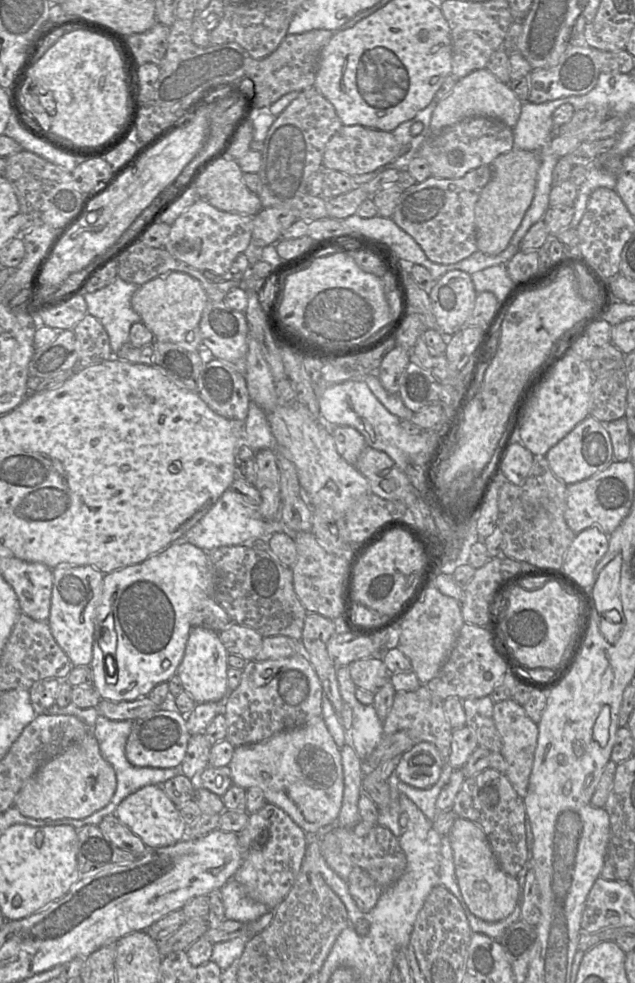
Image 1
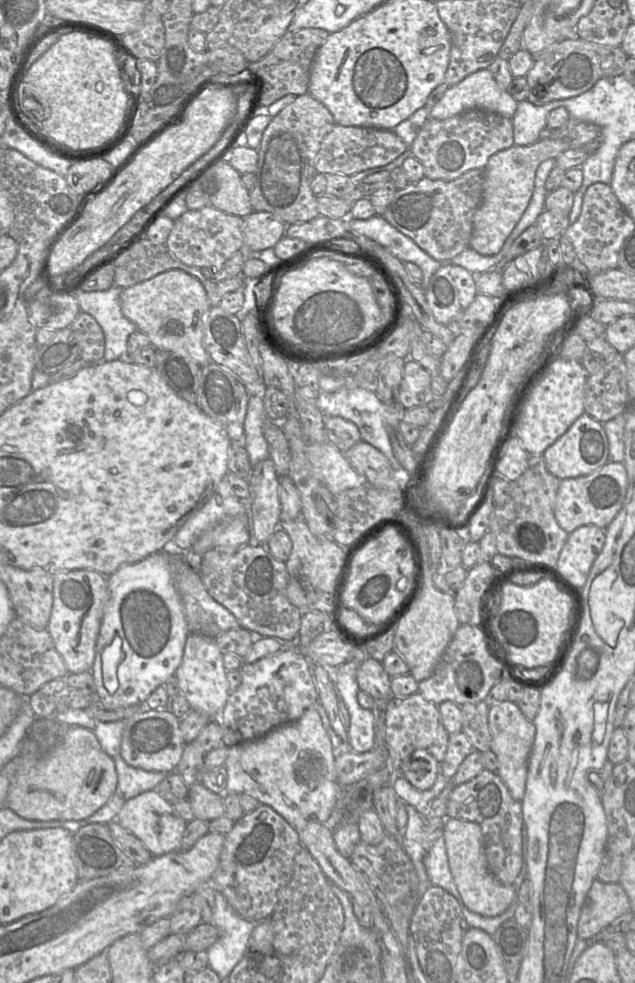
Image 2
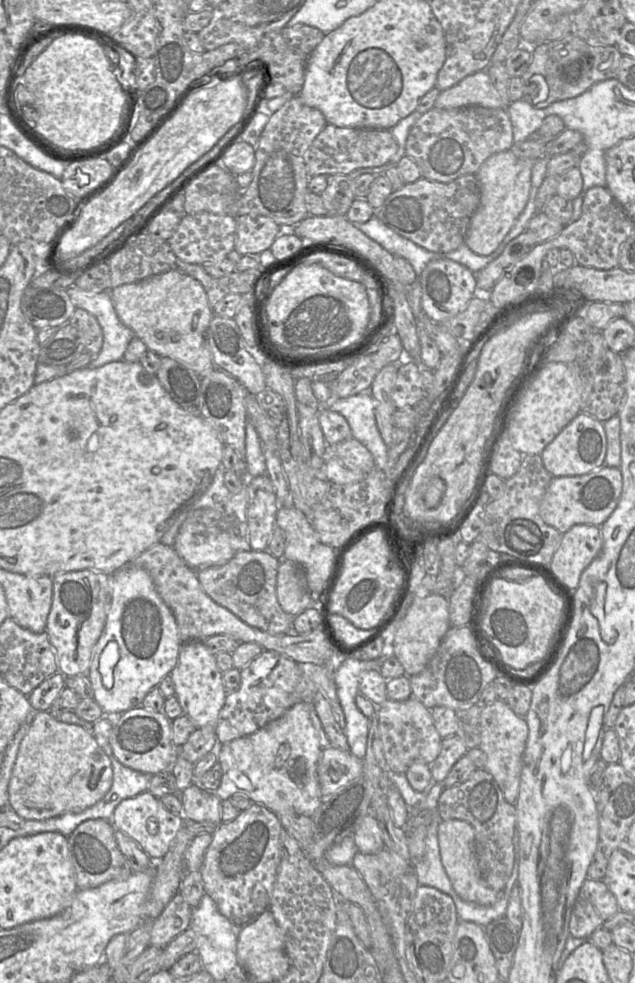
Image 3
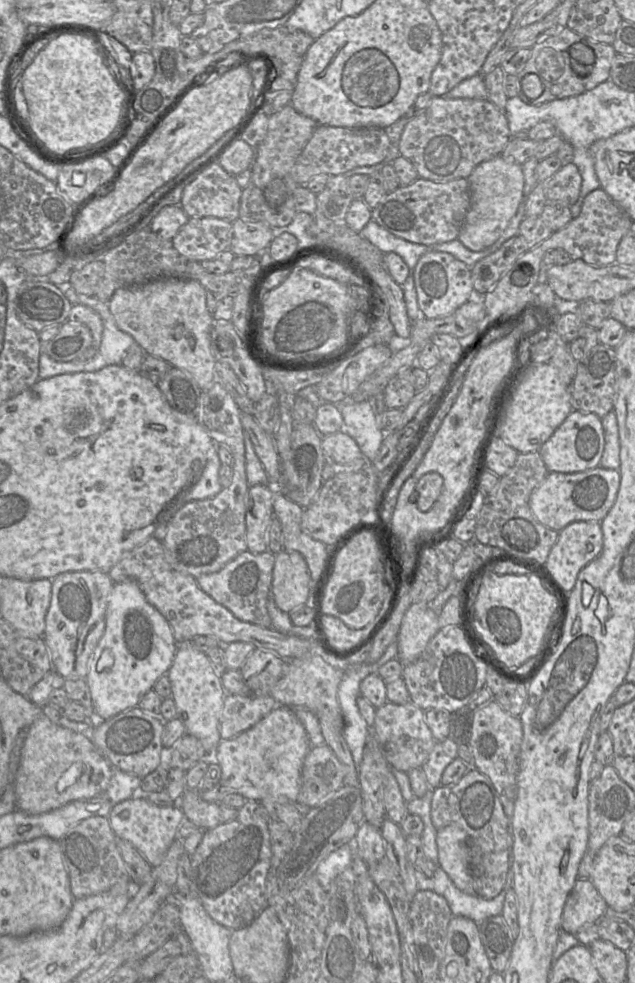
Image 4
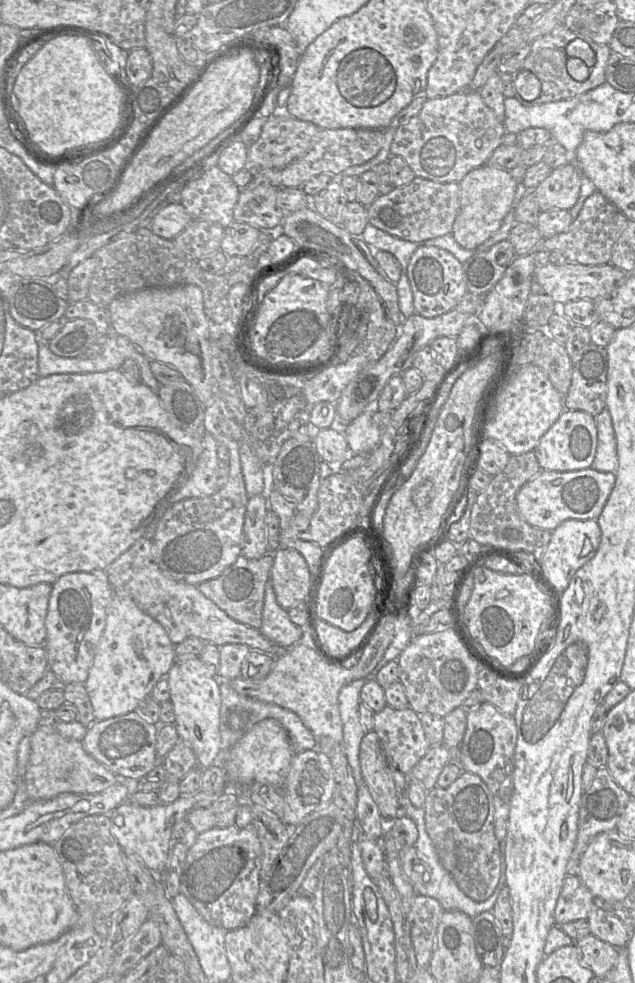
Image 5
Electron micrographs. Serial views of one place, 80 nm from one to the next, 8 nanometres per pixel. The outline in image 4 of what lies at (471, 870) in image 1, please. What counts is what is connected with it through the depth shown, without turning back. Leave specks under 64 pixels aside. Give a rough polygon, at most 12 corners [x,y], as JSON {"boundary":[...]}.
{"boundary":[[451,824],[437,830],[438,858],[461,891],[476,895],[468,836]]}

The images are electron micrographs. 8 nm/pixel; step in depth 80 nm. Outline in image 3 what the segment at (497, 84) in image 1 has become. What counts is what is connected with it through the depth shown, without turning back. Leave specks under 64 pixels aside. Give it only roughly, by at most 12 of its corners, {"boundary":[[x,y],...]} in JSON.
{"boundary":[[485,70],[442,91],[438,109],[507,109]]}

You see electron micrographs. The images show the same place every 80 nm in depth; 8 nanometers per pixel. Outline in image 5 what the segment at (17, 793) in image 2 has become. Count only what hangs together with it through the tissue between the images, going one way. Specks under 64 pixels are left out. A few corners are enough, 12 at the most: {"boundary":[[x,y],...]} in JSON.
{"boundary":[[38,726],[30,802],[96,794],[119,779],[82,741]]}

